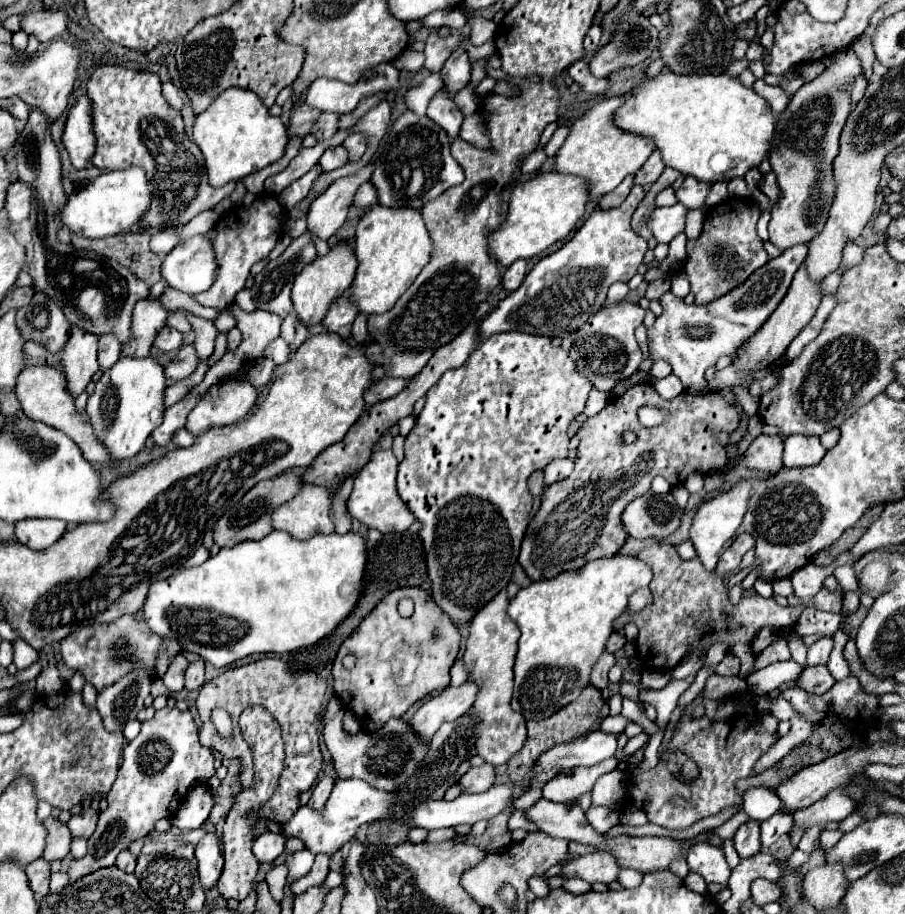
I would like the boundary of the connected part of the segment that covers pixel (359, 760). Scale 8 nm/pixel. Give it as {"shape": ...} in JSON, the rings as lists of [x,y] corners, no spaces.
{"shape":[[[331,698],[323,712],[321,734],[333,756],[339,778],[359,778],[359,780],[365,780],[371,788],[385,790],[385,792],[395,790],[397,784],[403,784],[415,772],[417,762],[425,758],[425,752],[429,748],[417,738],[417,734],[403,720],[389,720],[385,728],[377,730],[375,734],[359,732],[353,736],[345,732],[343,730],[343,706],[337,698]]]}

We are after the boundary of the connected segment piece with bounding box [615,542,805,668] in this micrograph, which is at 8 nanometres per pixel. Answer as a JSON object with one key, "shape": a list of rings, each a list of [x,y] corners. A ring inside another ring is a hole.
{"shape":[[[669,542],[651,544],[649,548],[639,552],[639,560],[653,568],[653,580],[649,584],[654,598],[653,604],[635,614],[625,608],[615,624],[627,624],[633,620],[639,626],[637,654],[655,668],[675,668],[693,650],[701,650],[705,654],[715,642],[721,642],[729,652],[729,648],[735,644],[751,642],[755,634],[765,626],[785,634],[797,624],[805,608],[803,602],[781,608],[773,598],[763,598],[759,594],[745,596],[741,598],[741,606],[733,606],[729,602],[729,592],[723,580],[719,580],[717,576],[717,570],[707,572],[697,558],[681,560],[675,546]],[[659,586],[665,586],[665,590],[659,590]]]}

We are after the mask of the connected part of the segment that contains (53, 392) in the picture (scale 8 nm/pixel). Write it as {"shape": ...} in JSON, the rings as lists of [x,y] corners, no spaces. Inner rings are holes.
{"shape":[[[27,364],[21,370],[19,378],[17,378],[15,394],[17,394],[19,402],[21,402],[23,412],[29,418],[45,422],[47,426],[53,426],[53,428],[65,432],[81,448],[81,454],[85,456],[85,460],[89,460],[91,464],[111,464],[109,452],[93,436],[93,428],[91,428],[91,422],[89,422],[89,416],[87,414],[77,414],[75,400],[65,390],[65,378],[63,378],[61,370],[45,366],[45,364]]]}

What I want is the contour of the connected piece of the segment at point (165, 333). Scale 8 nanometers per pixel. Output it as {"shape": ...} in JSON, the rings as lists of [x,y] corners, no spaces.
{"shape":[[[165,325],[157,334],[153,346],[163,352],[175,352],[183,346],[183,336],[181,336],[181,332]]]}

